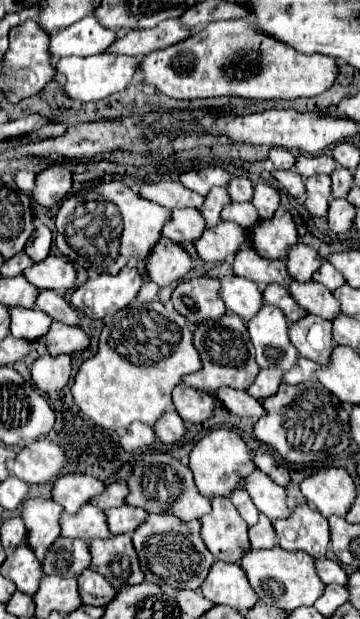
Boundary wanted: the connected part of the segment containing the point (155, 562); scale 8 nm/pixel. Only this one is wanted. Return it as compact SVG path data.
M150 514L146 524L142 524L134 532L134 548L140 556L142 572L148 582L162 586L166 592L170 590L200 590L208 570L216 562L212 552L206 548L200 536L200 520L192 520L190 524L180 522L176 516L166 514Z

